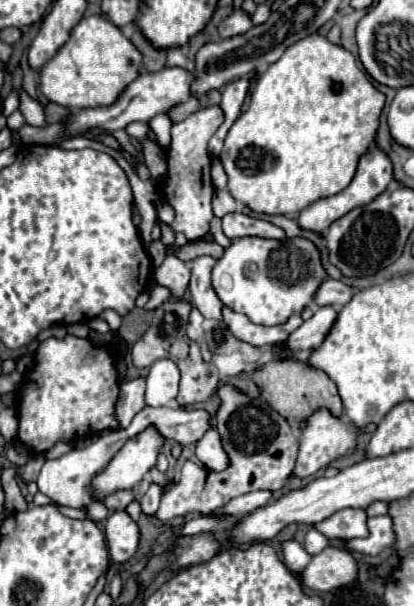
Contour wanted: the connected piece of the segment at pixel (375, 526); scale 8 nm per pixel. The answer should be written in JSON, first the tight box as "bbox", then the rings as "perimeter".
{"bbox":[346,516,396,556],"perimeter":[[[390,516],[368,518],[368,528],[370,528],[368,538],[356,538],[356,540],[346,542],[346,548],[350,552],[376,556],[386,548],[394,548],[396,536],[394,536],[394,530],[392,530],[392,518]]]}

